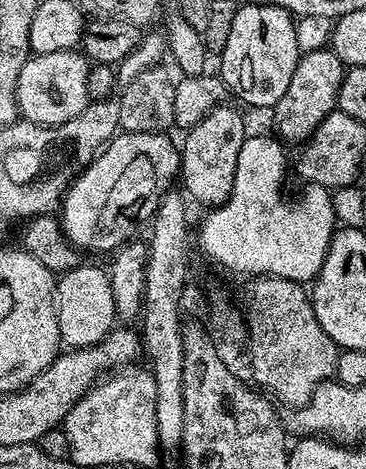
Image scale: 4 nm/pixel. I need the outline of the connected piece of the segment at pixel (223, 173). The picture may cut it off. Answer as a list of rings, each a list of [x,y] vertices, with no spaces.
[[[223,110],[210,111],[204,119],[197,121],[197,125],[189,128],[181,142],[179,175],[181,183],[183,179],[182,190],[192,200],[195,198],[203,209],[219,207],[233,193],[233,177],[237,177],[237,156],[249,134],[241,112]]]

